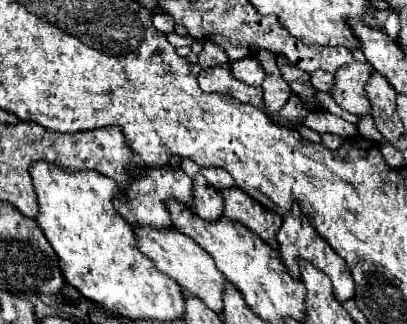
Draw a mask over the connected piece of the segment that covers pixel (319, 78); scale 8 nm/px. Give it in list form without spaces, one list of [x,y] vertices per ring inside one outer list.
[[[314,71],[310,75],[310,79],[312,79],[312,85],[316,91],[330,91],[334,85],[334,75],[326,73],[326,71]]]

